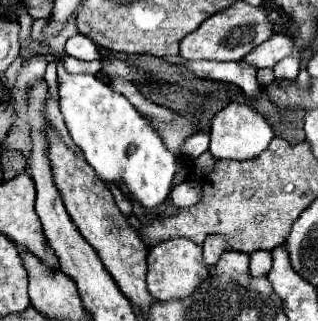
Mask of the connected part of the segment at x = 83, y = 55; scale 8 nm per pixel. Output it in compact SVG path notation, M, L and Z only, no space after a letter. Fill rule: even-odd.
M75 35L67 41L67 47L65 47L65 53L75 57L75 59L81 59L81 61L95 61L95 59L101 59L101 53L99 53L99 47L93 39L89 39L87 35Z

